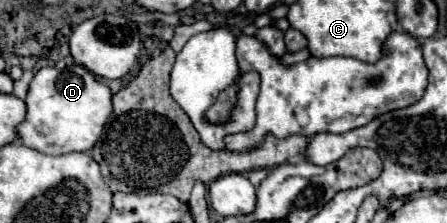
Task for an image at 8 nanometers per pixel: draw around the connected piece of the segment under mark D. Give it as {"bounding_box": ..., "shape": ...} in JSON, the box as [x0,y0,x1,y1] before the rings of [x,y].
{"bounding_box":[17,64,113,156],"shape":[[[73,64],[73,70],[57,70],[55,66],[41,68],[29,84],[25,104],[27,116],[17,126],[19,140],[33,150],[53,156],[91,150],[113,110],[111,90],[79,64]]]}

